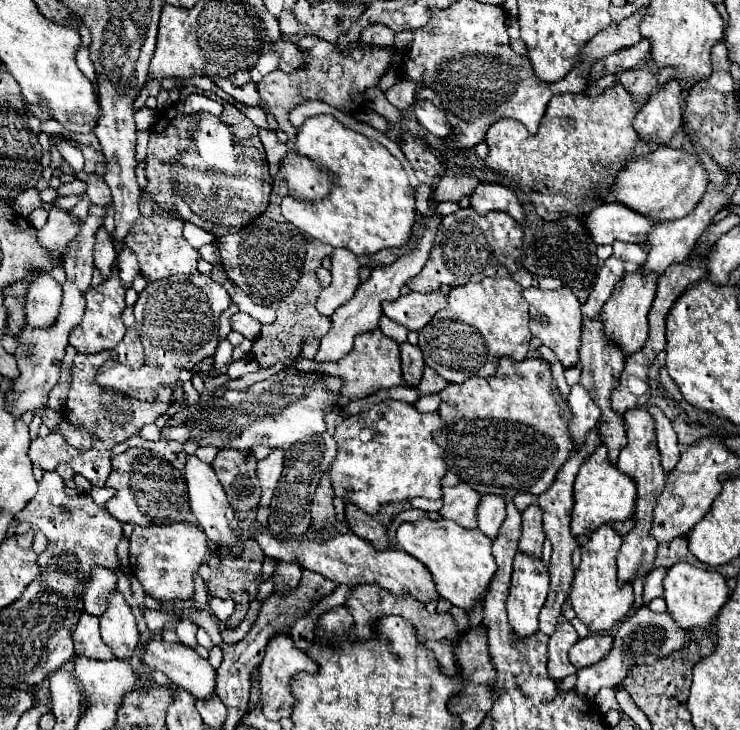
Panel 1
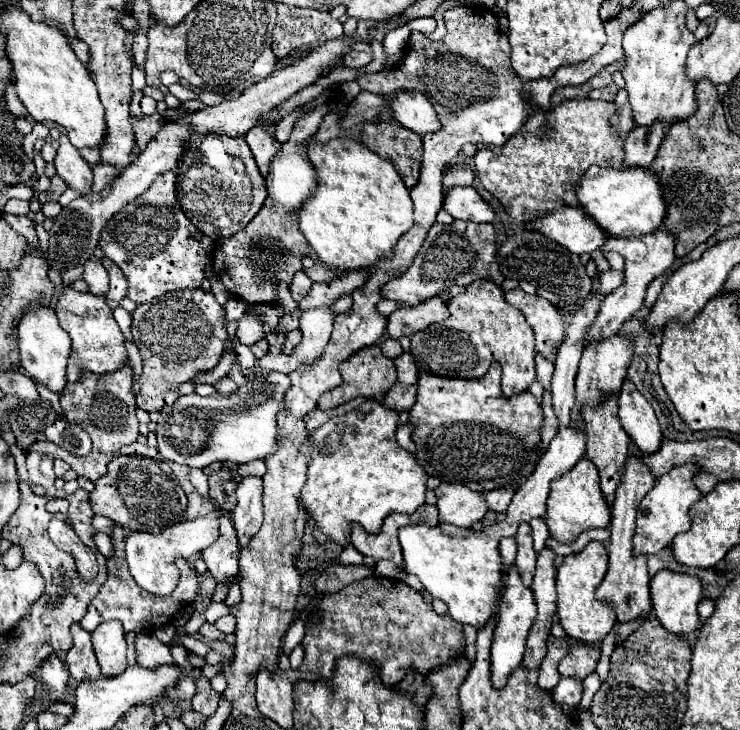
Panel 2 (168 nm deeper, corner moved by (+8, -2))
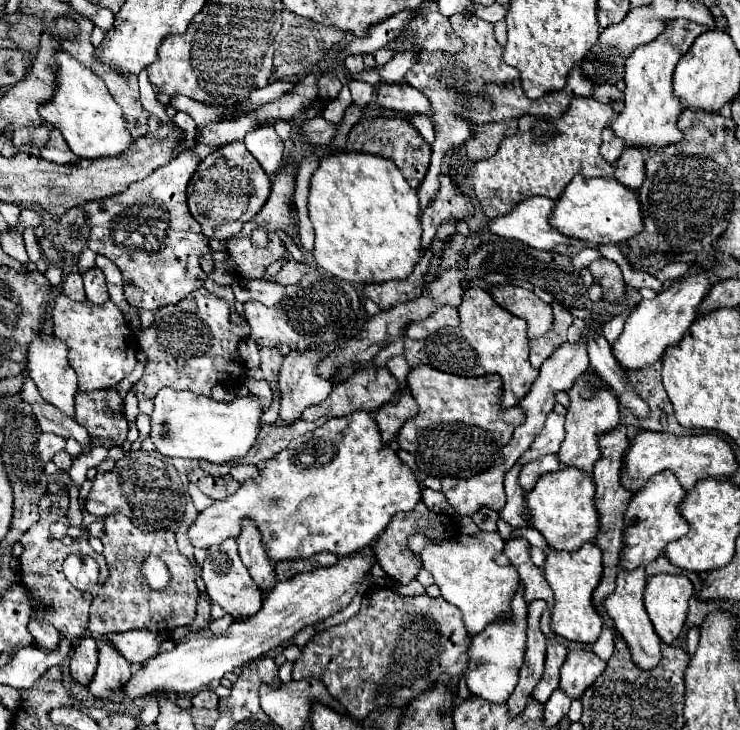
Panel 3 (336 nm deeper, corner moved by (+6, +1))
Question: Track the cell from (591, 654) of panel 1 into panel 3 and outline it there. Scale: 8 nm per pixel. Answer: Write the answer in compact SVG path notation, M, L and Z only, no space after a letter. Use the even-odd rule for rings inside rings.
M572 649L560 669L560 687L572 697L580 697L594 679L604 671L606 663L590 649Z

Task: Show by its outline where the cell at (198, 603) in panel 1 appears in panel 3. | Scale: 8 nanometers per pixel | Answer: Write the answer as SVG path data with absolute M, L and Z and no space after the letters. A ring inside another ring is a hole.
M110 515L104 517L104 555L109 569L108 581L102 585L98 595L94 595L94 601L90 605L90 623L88 631L96 639L102 635L132 631L132 629L148 629L148 631L172 631L180 625L190 625L196 613L196 599L198 599L198 587L196 587L196 573L192 567L192 561L184 557L176 547L176 537L172 531L140 531L134 527L134 523L128 517L122 515ZM142 545L150 545L150 553L154 555L166 555L166 565L172 569L172 585L162 591L152 591L138 573L138 567L142 563L142 557L148 549L142 549Z

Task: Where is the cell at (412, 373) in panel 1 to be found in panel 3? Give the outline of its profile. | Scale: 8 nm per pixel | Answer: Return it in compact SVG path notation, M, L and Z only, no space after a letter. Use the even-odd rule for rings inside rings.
M406 387L406 391L400 393L396 403L386 403L376 411L376 421L380 425L382 439L386 439L386 443L390 443L394 439L394 435L400 431L400 427L416 413L418 413L418 405L416 405L410 389Z

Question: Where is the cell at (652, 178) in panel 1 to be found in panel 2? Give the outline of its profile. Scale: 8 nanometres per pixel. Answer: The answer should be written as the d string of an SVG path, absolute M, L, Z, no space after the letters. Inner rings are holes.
M592 166L580 178L580 184L576 184L576 198L584 214L588 214L610 238L628 238L656 232L662 226L666 214L662 186L656 174L648 168L612 170Z

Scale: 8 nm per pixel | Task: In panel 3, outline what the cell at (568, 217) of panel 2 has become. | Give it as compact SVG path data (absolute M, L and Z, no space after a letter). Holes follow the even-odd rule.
M530 197L518 203L512 213L492 219L490 231L506 239L522 241L536 249L554 249L558 245L570 245L572 239L550 225L550 215L554 207L554 199Z

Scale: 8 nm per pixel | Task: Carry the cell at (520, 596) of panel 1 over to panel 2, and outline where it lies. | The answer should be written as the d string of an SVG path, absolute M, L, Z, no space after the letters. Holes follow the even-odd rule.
M512 566L508 570L508 584L506 584L504 596L500 600L498 622L494 626L492 648L490 648L490 674L492 674L492 686L496 690L504 688L508 676L520 666L522 654L524 654L524 648L526 648L526 636L528 636L528 630L532 628L534 618L536 618L536 604L534 604L532 590L522 584L520 574L516 572L516 566Z

